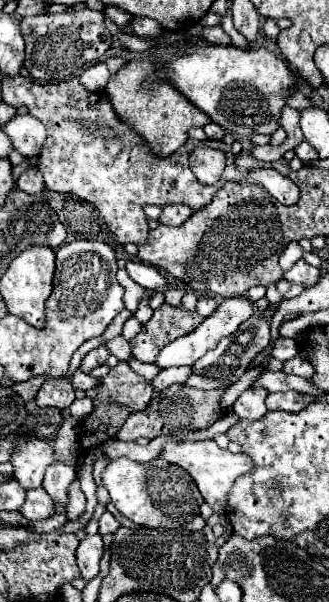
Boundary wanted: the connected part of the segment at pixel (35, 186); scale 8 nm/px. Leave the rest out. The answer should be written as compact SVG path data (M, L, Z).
M29 167L25 173L21 173L21 177L17 179L17 187L29 195L39 195L45 189L41 173L35 167Z

